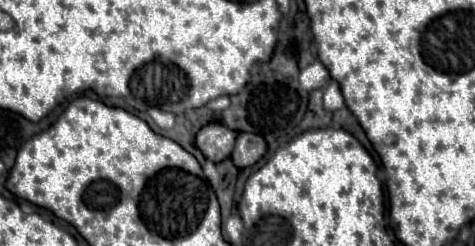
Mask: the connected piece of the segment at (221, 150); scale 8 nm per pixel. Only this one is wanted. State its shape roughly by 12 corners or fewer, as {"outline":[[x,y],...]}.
{"outline":[[209,123],[197,133],[197,147],[219,163],[231,155],[237,133]]}

